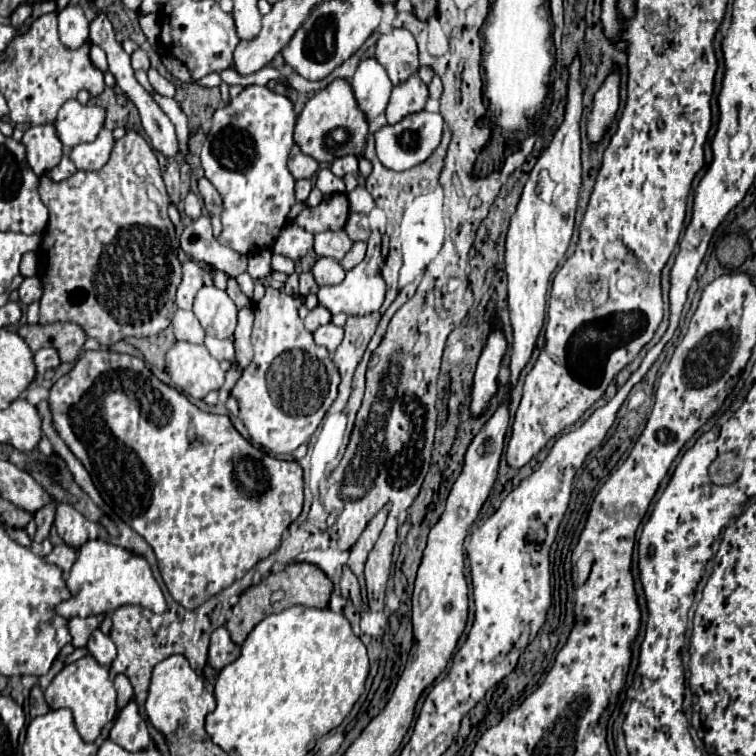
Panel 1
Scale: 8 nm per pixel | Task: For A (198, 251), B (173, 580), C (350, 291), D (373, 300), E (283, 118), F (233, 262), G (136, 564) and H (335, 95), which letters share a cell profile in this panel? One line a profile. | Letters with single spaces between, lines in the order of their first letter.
A F
B
C D
E
G
H

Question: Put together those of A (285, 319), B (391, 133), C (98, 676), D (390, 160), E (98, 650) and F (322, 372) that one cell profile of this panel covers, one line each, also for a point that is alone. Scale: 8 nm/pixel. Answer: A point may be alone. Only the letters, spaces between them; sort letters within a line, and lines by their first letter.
A F
B D
C
E

